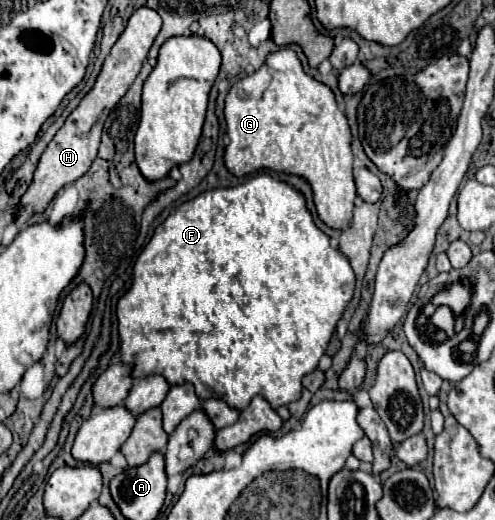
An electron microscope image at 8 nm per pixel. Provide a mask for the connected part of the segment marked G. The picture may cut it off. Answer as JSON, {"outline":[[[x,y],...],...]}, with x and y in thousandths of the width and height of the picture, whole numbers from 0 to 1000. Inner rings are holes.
{"outline":[[[592,94],[547,102],[523,137],[483,152],[463,171],[455,187],[455,237],[463,279],[451,306],[475,340],[531,325],[604,337],[632,363],[644,421],[685,444],[709,437],[713,387],[721,379],[709,337],[709,252],[677,198],[673,175],[612,137]]]}

